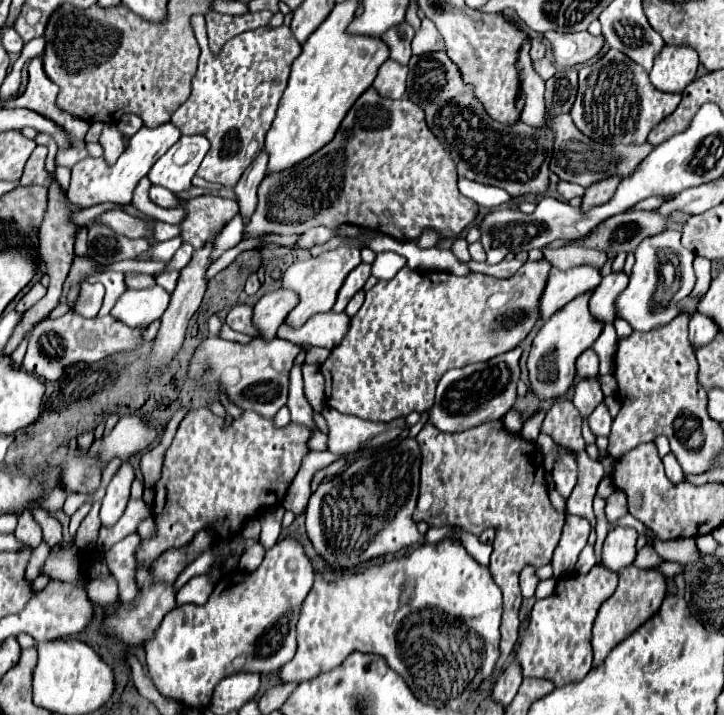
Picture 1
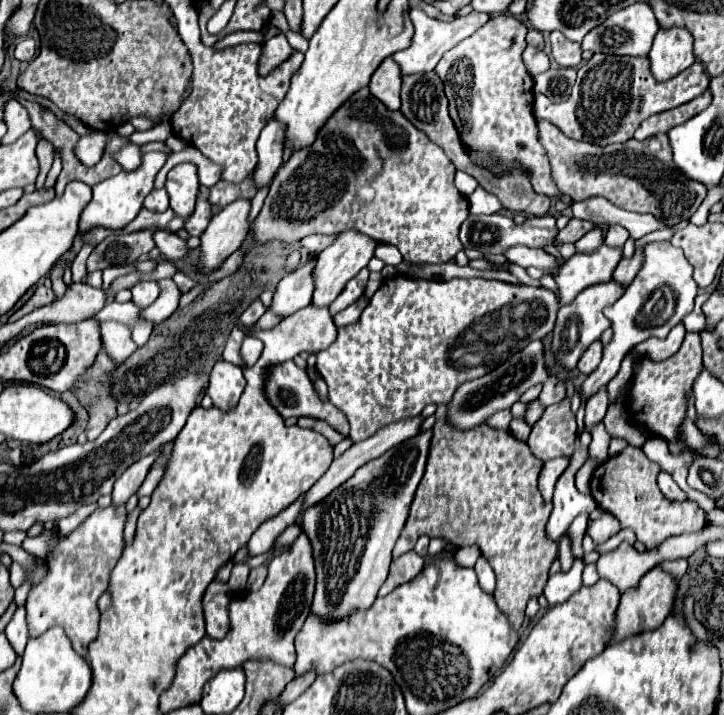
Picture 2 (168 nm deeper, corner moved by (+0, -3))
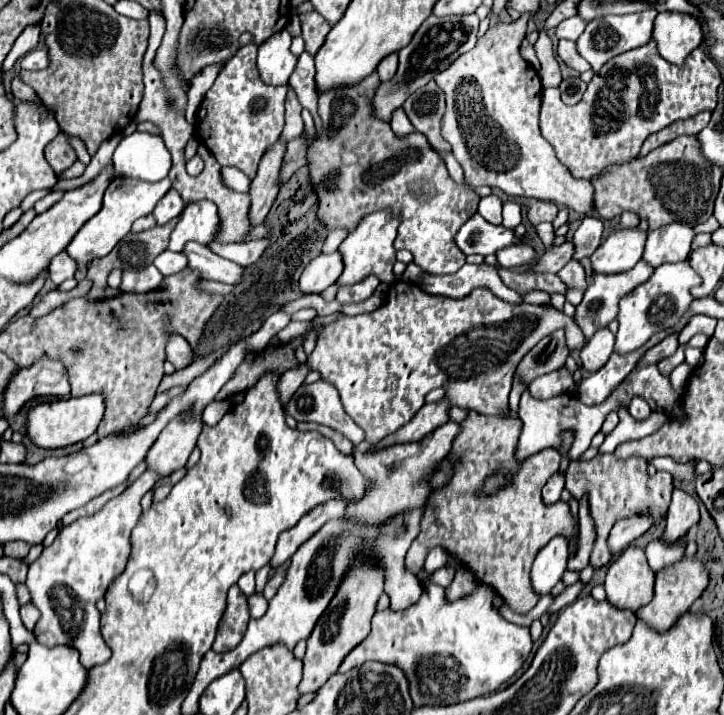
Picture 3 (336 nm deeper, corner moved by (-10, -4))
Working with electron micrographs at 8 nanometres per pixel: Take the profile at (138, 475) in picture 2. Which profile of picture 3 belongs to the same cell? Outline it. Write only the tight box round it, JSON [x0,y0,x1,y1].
[144,419,202,477]

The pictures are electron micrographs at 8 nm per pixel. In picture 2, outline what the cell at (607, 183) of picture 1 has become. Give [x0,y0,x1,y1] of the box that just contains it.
[556,218,594,246]

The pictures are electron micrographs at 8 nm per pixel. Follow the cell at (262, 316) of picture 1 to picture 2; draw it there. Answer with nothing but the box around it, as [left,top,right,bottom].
[270,260,316,316]

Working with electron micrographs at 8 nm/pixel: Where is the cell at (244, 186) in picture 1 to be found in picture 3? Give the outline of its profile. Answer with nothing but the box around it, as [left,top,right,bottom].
[280,89,302,143]

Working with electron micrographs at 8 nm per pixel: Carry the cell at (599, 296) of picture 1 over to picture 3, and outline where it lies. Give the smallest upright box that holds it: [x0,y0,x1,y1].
[642,225,694,267]

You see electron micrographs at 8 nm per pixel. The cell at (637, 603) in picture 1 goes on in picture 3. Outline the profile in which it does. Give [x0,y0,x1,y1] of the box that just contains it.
[636,559,708,631]

